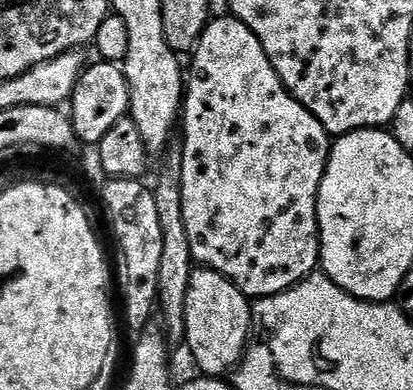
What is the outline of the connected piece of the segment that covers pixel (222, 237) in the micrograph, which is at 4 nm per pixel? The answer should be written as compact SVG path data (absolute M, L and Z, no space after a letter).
M232 16L214 17L203 32L197 49L191 55L193 67L187 70L187 89L183 103L183 130L185 126L185 146L181 151L181 175L183 176L183 224L187 224L187 241L191 244L191 256L198 267L208 268L230 278L245 293L246 298L256 300L283 292L297 282L308 278L318 269L321 257L321 239L317 236L317 197L319 184L325 175L325 165L329 159L331 136L290 94L289 89L279 80L263 44L243 24Z

